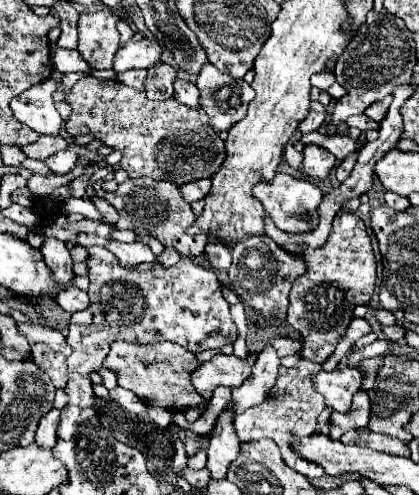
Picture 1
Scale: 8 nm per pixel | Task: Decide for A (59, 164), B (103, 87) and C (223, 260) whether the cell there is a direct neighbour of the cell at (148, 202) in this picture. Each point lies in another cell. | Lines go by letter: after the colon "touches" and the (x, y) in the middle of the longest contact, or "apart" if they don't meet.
A: apart
B: touches (155, 179)
C: touches (203, 249)

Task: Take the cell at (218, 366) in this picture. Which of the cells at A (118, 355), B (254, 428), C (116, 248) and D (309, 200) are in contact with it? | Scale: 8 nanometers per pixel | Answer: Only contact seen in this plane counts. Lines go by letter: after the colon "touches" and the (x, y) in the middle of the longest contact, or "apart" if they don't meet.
A: touches (195, 387)
B: apart
C: apart
D: apart

